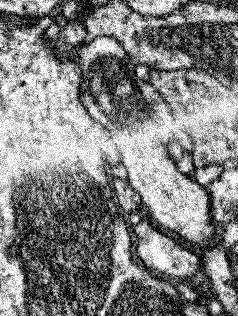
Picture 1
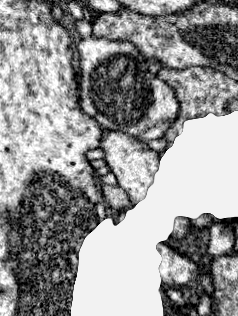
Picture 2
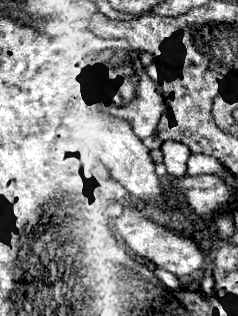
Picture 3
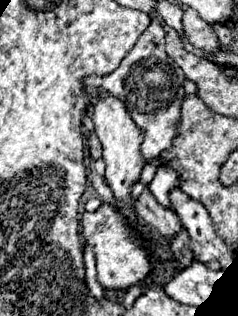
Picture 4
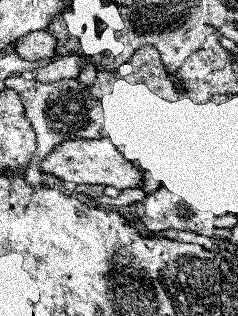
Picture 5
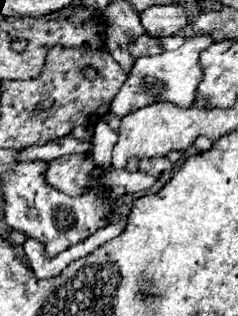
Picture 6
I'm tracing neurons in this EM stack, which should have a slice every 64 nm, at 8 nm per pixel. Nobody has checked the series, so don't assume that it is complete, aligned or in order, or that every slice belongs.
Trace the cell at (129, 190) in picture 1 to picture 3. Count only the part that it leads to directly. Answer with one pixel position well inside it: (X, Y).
(113, 191)

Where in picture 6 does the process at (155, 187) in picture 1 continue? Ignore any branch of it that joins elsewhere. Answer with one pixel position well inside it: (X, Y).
(156, 128)

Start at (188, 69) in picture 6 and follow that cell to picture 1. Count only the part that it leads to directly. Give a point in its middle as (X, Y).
(109, 92)

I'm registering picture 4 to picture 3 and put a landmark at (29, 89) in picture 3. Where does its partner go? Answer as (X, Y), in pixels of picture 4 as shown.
(83, 46)

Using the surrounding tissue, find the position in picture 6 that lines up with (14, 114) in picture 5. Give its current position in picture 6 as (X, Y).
(205, 68)

